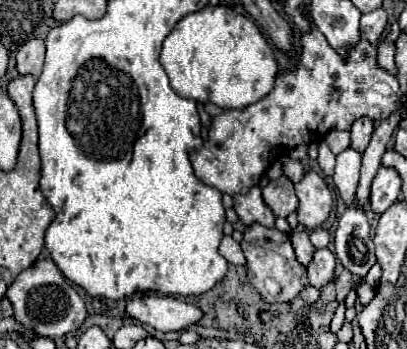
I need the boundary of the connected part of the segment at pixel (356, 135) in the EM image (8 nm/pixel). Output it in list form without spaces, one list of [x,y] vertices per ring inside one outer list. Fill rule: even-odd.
[[[363,116],[363,118],[357,118],[351,126],[351,144],[355,144],[355,148],[359,148],[359,152],[363,152],[371,140],[371,134],[373,134],[373,120]]]

